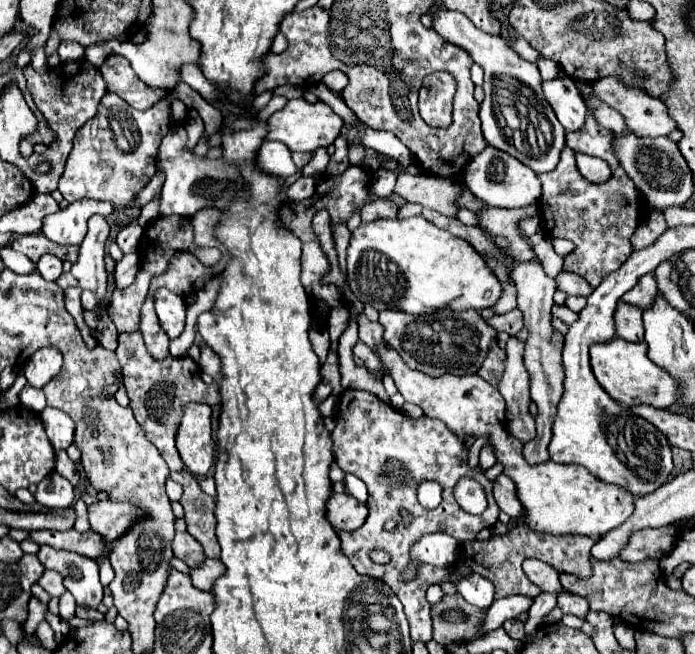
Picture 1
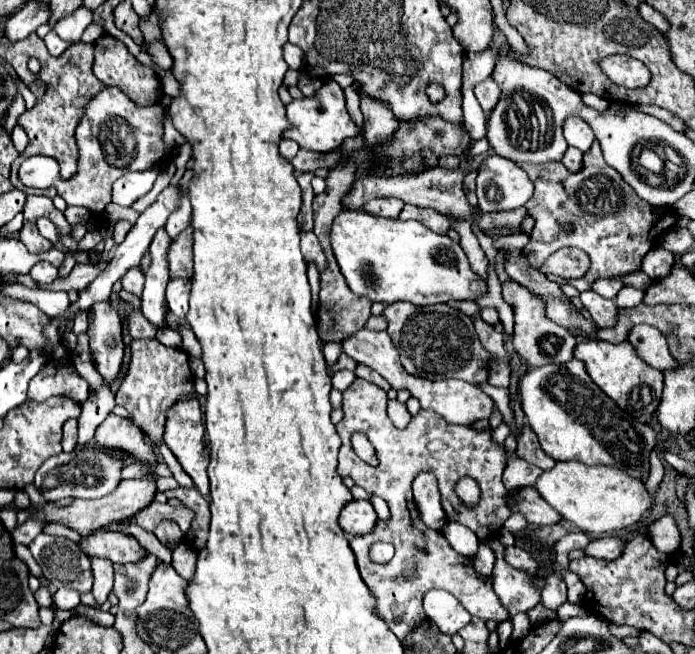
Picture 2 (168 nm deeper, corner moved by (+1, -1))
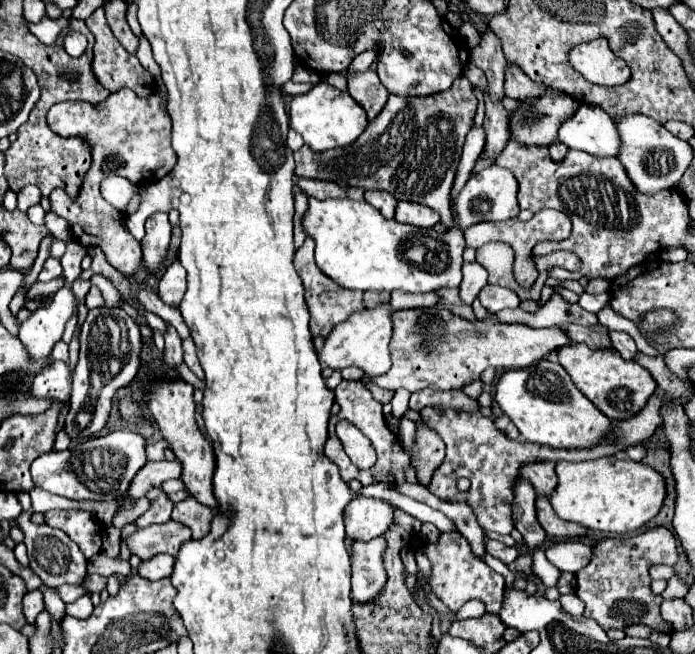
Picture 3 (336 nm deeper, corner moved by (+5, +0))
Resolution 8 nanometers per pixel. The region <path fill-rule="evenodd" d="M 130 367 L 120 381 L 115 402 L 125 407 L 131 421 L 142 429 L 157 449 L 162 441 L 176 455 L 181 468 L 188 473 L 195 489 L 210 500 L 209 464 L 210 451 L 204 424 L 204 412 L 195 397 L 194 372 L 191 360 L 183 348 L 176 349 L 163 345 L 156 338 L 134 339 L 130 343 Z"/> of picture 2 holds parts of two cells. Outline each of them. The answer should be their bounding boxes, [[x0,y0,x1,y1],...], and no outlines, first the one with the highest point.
[[115,338,195,449],[163,397,210,500]]

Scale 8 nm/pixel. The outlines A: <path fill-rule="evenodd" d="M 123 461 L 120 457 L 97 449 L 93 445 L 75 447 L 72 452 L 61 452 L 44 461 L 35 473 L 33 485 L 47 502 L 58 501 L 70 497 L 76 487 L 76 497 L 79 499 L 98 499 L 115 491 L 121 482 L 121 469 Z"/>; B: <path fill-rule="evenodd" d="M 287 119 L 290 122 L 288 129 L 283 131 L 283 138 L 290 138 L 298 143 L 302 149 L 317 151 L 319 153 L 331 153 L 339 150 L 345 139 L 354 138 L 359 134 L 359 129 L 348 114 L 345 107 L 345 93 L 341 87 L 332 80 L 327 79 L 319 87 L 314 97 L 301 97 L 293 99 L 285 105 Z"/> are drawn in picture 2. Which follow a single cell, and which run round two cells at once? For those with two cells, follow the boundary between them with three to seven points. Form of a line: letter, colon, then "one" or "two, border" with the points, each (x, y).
A: one
B: one

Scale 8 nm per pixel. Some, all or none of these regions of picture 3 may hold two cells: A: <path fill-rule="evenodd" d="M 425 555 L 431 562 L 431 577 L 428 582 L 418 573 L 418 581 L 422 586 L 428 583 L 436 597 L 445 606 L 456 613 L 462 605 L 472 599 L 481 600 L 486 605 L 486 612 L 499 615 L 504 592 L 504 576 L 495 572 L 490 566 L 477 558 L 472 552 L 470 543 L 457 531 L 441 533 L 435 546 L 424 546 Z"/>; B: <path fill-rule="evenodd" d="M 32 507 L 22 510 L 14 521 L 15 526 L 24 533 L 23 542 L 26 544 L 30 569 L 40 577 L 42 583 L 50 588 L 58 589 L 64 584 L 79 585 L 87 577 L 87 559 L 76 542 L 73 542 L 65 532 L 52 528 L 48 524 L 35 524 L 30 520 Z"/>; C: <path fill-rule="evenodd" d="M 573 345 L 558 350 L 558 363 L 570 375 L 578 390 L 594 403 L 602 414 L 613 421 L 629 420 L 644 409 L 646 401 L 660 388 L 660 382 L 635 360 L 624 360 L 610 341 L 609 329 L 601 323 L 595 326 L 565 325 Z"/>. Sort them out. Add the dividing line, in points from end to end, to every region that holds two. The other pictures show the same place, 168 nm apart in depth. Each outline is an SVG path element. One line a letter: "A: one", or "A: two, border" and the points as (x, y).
A: one
B: one
C: two, border (573, 344), (581, 342), (592, 349), (613, 349)

